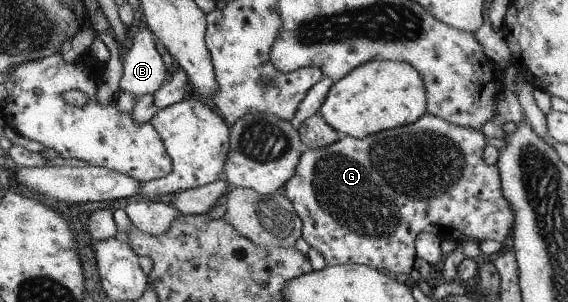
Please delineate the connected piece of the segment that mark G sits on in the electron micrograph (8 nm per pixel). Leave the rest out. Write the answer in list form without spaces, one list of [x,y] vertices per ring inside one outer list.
[[[423,114],[417,121],[391,130],[380,131],[378,134],[364,136],[363,139],[342,135],[335,143],[327,147],[320,147],[314,150],[303,150],[293,175],[285,183],[285,195],[293,210],[299,216],[302,223],[300,237],[313,247],[323,258],[325,265],[347,265],[357,264],[370,267],[371,269],[385,272],[394,277],[395,275],[407,275],[413,269],[415,254],[413,252],[413,241],[419,232],[434,232],[446,230],[445,237],[449,241],[487,241],[493,240],[497,243],[502,241],[511,232],[511,223],[515,213],[511,211],[509,203],[501,195],[501,182],[499,181],[499,171],[494,165],[487,165],[482,157],[483,139],[480,131],[471,127],[461,127],[447,123],[445,119],[435,117],[431,114]]]

